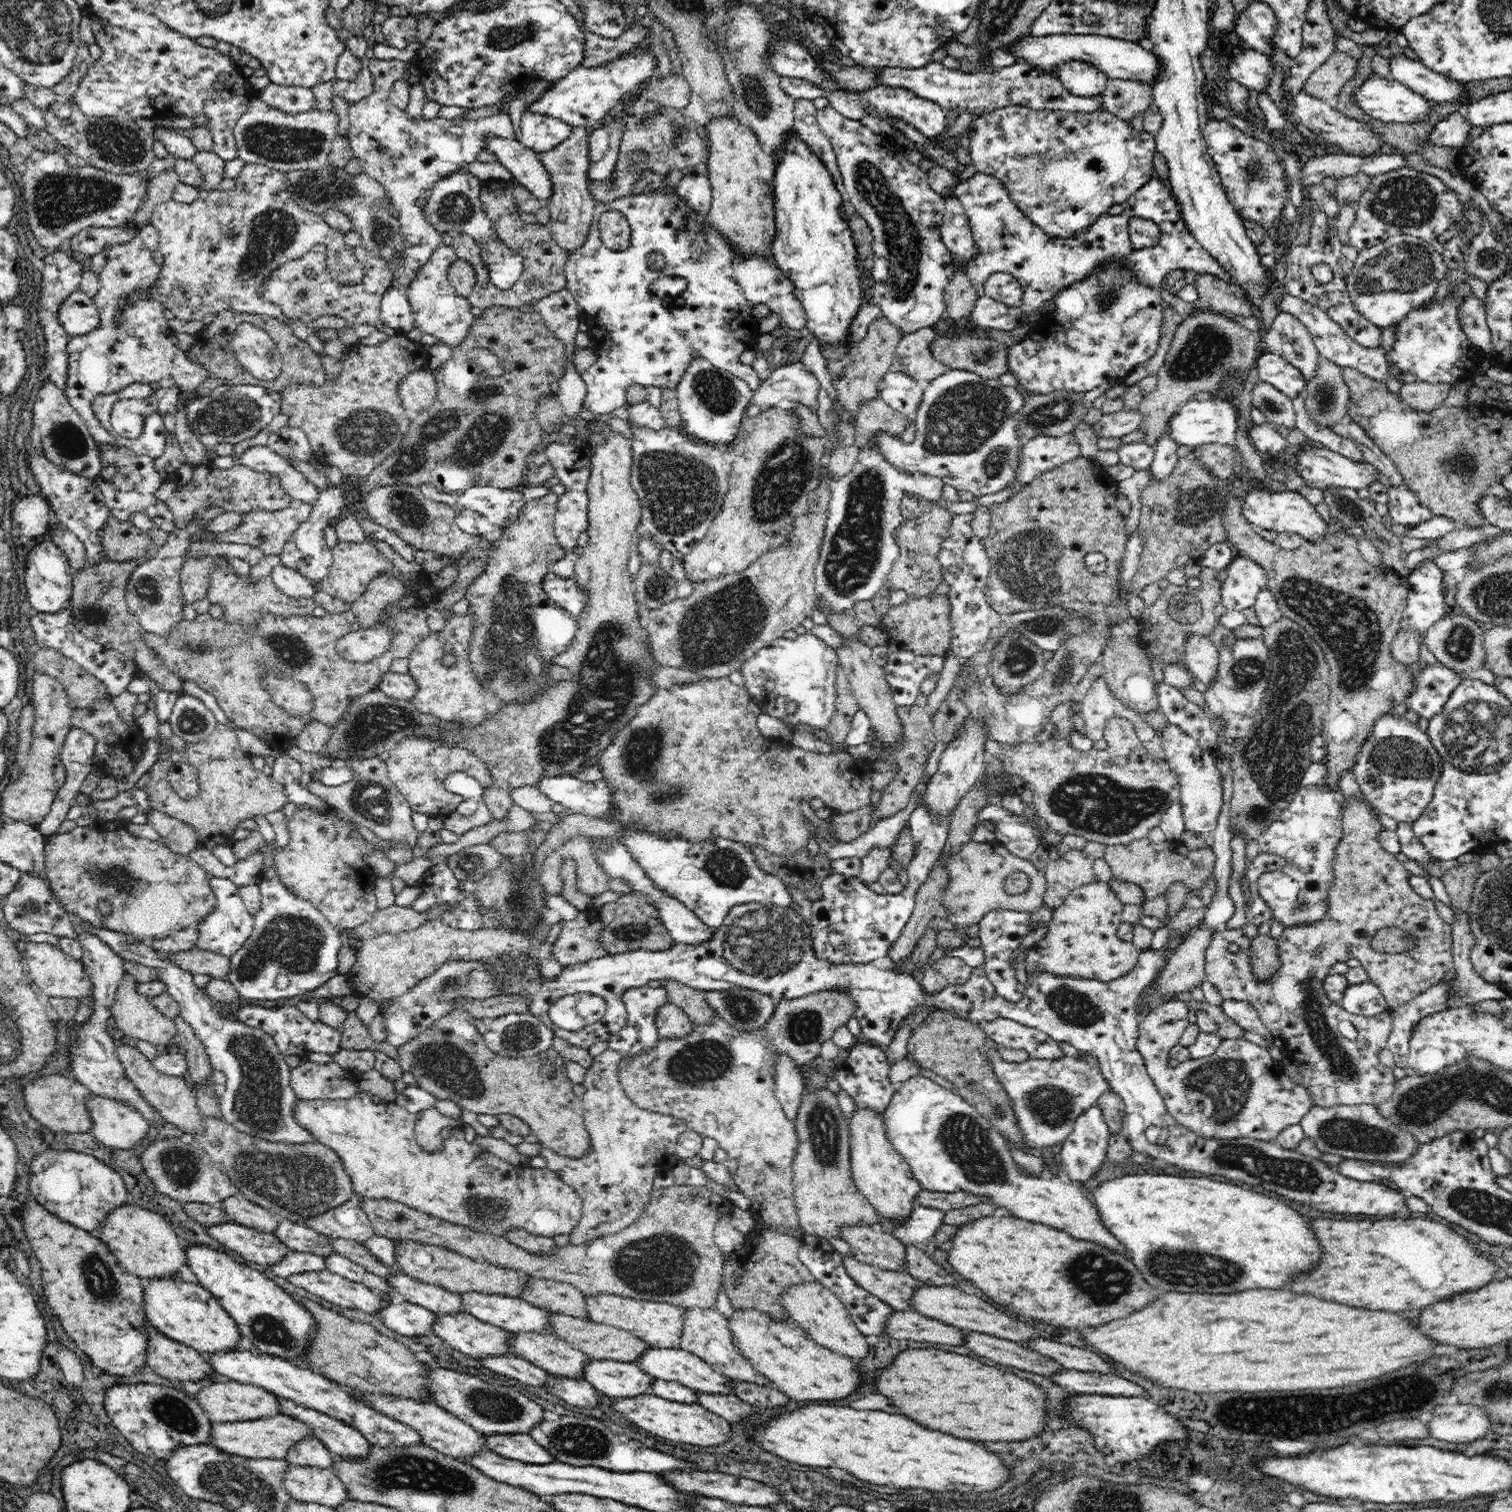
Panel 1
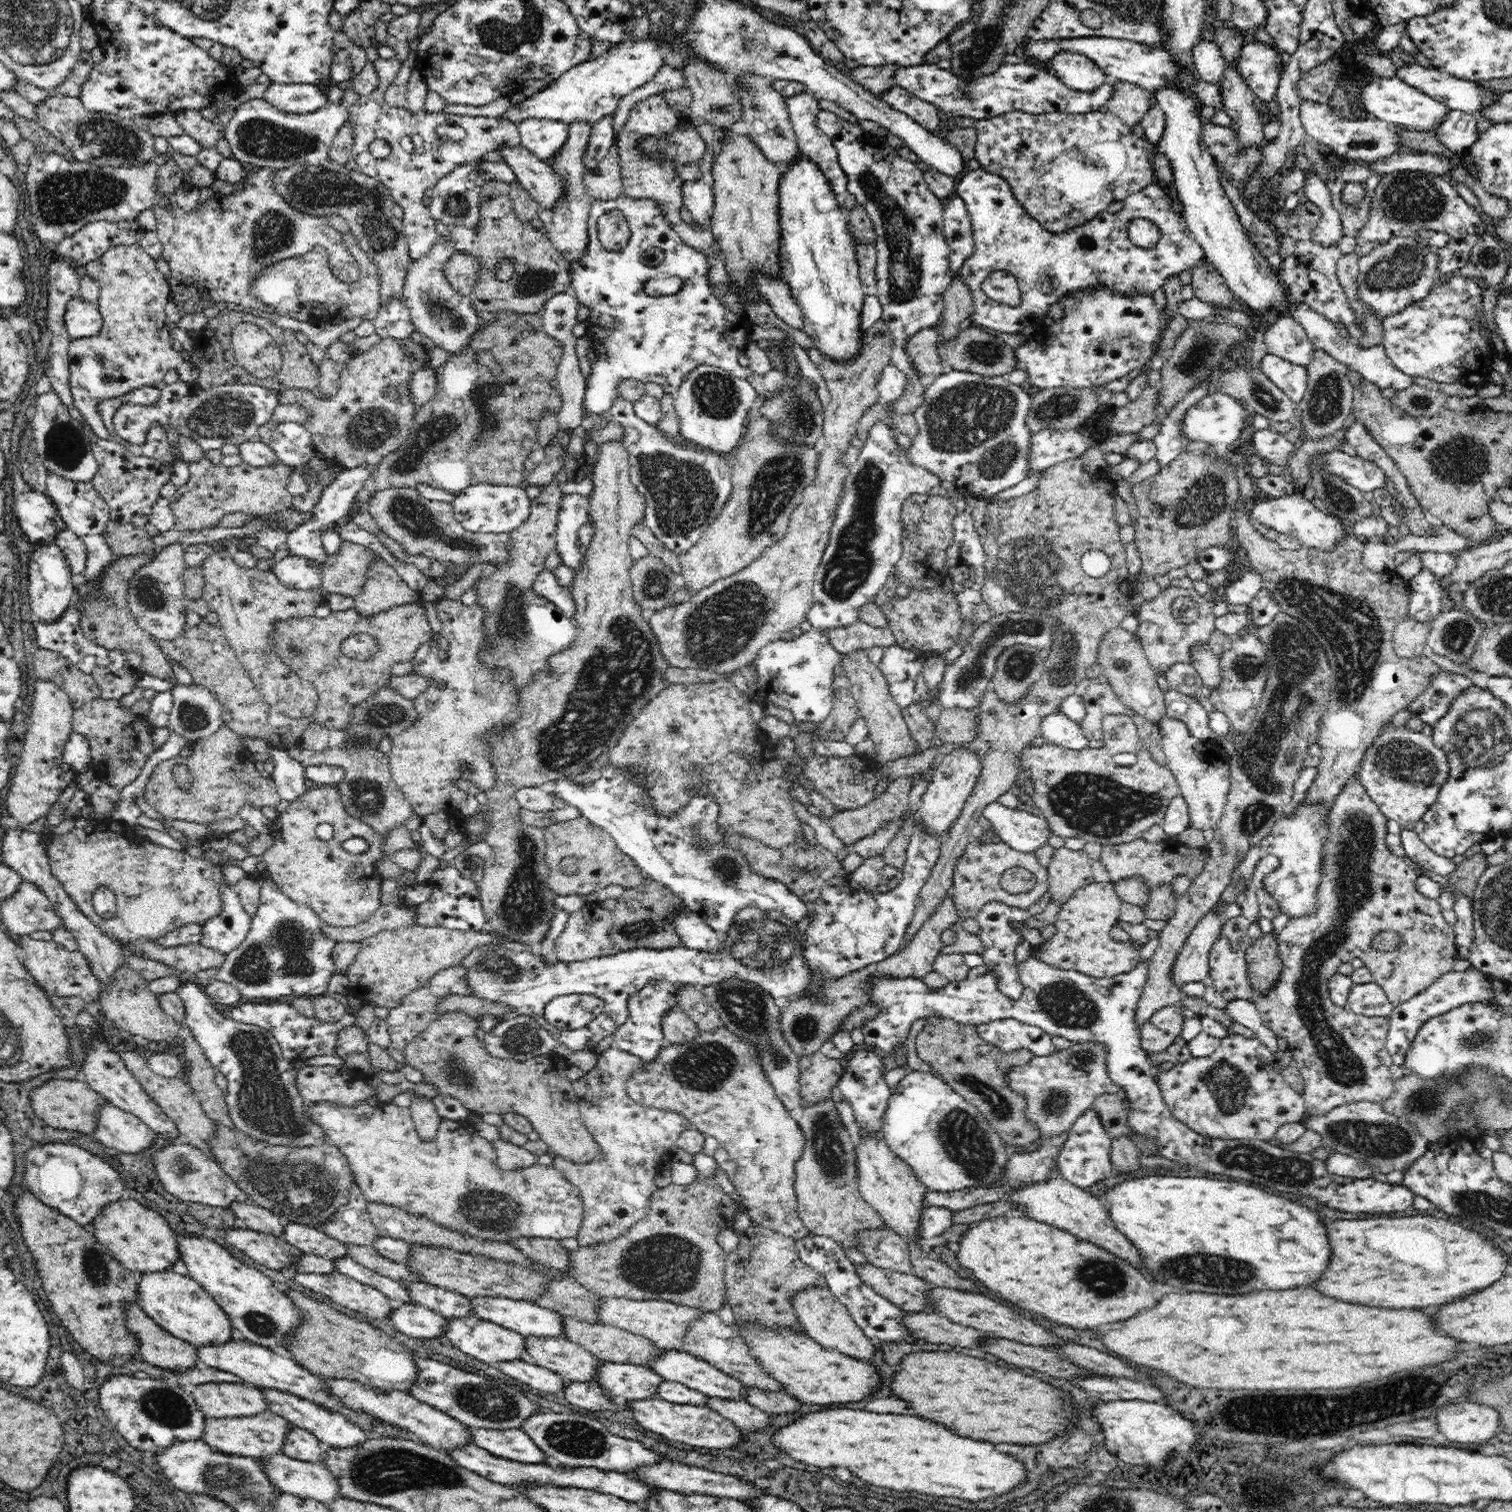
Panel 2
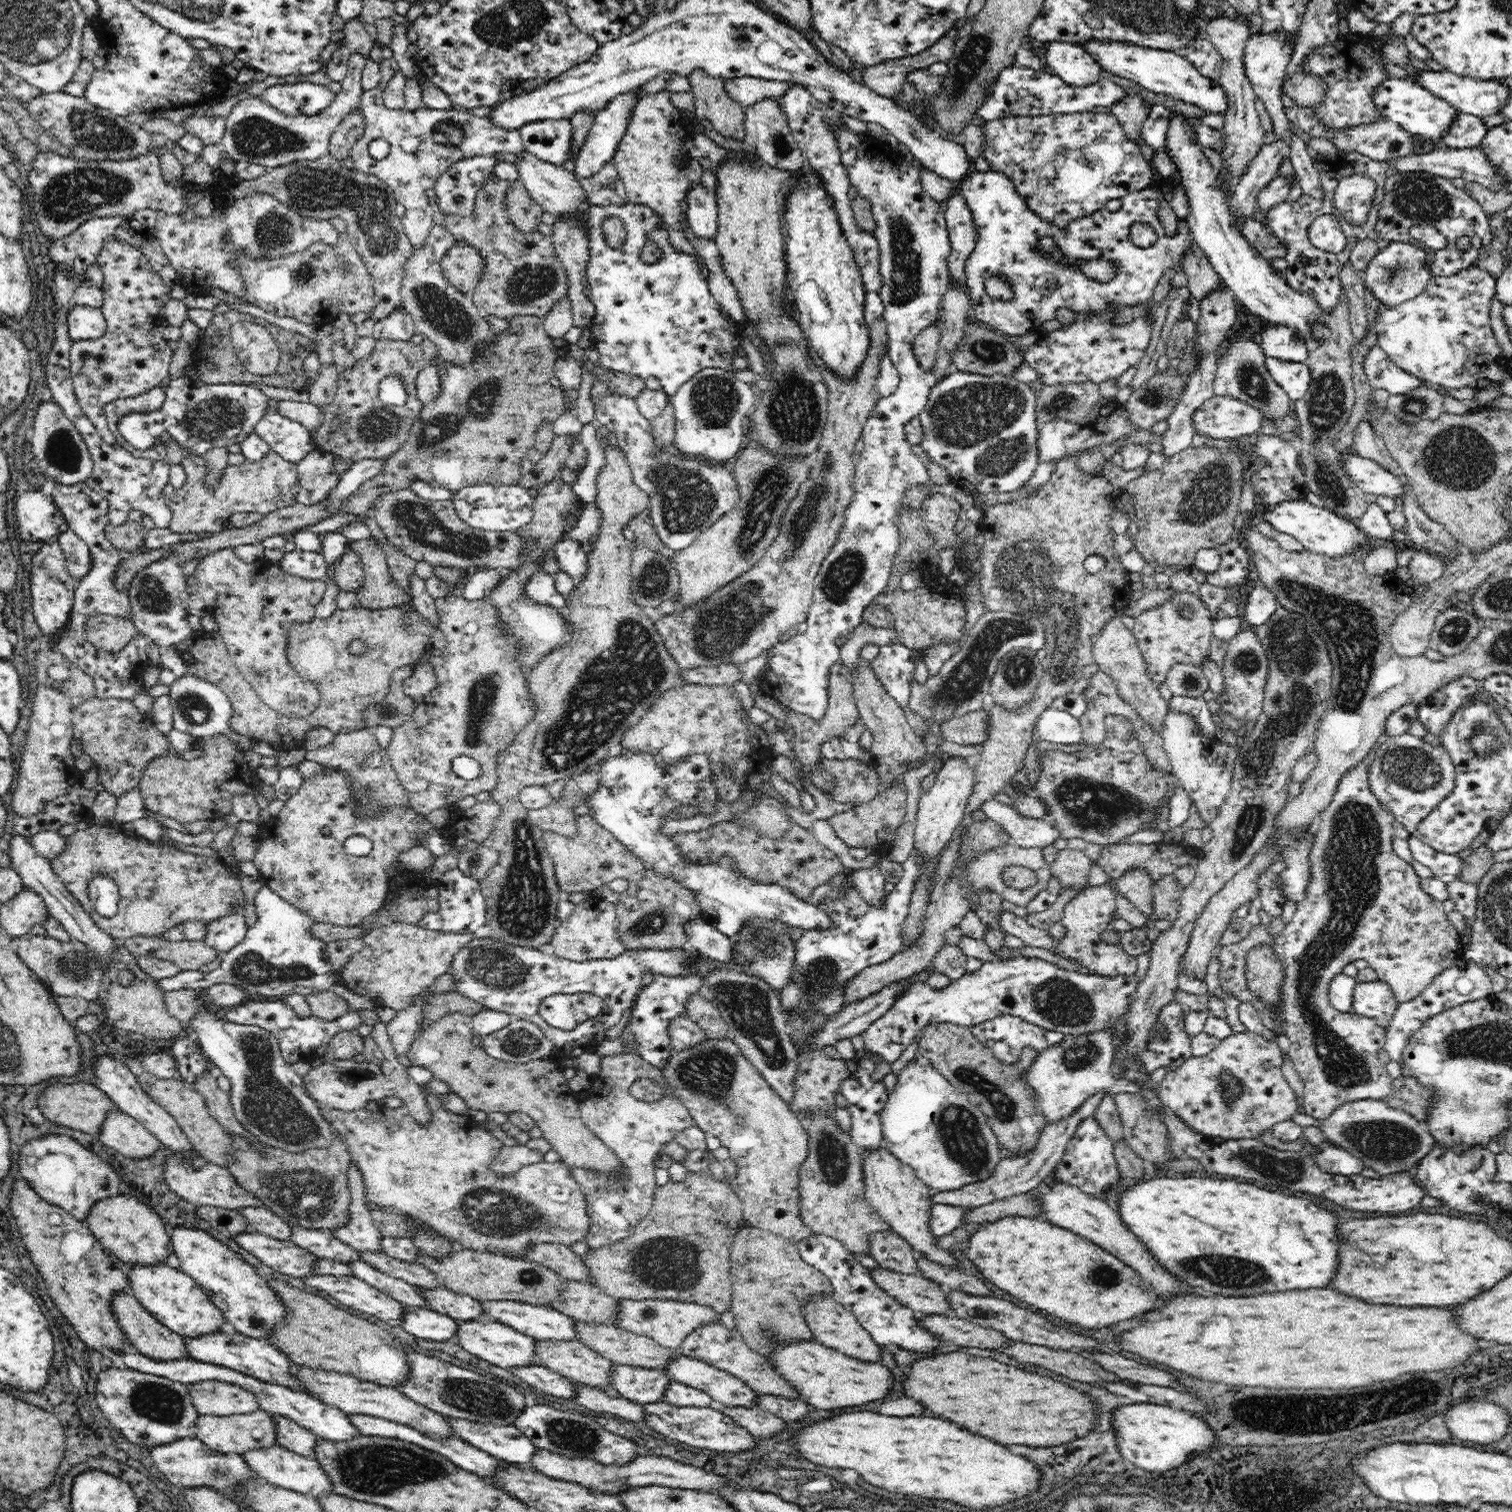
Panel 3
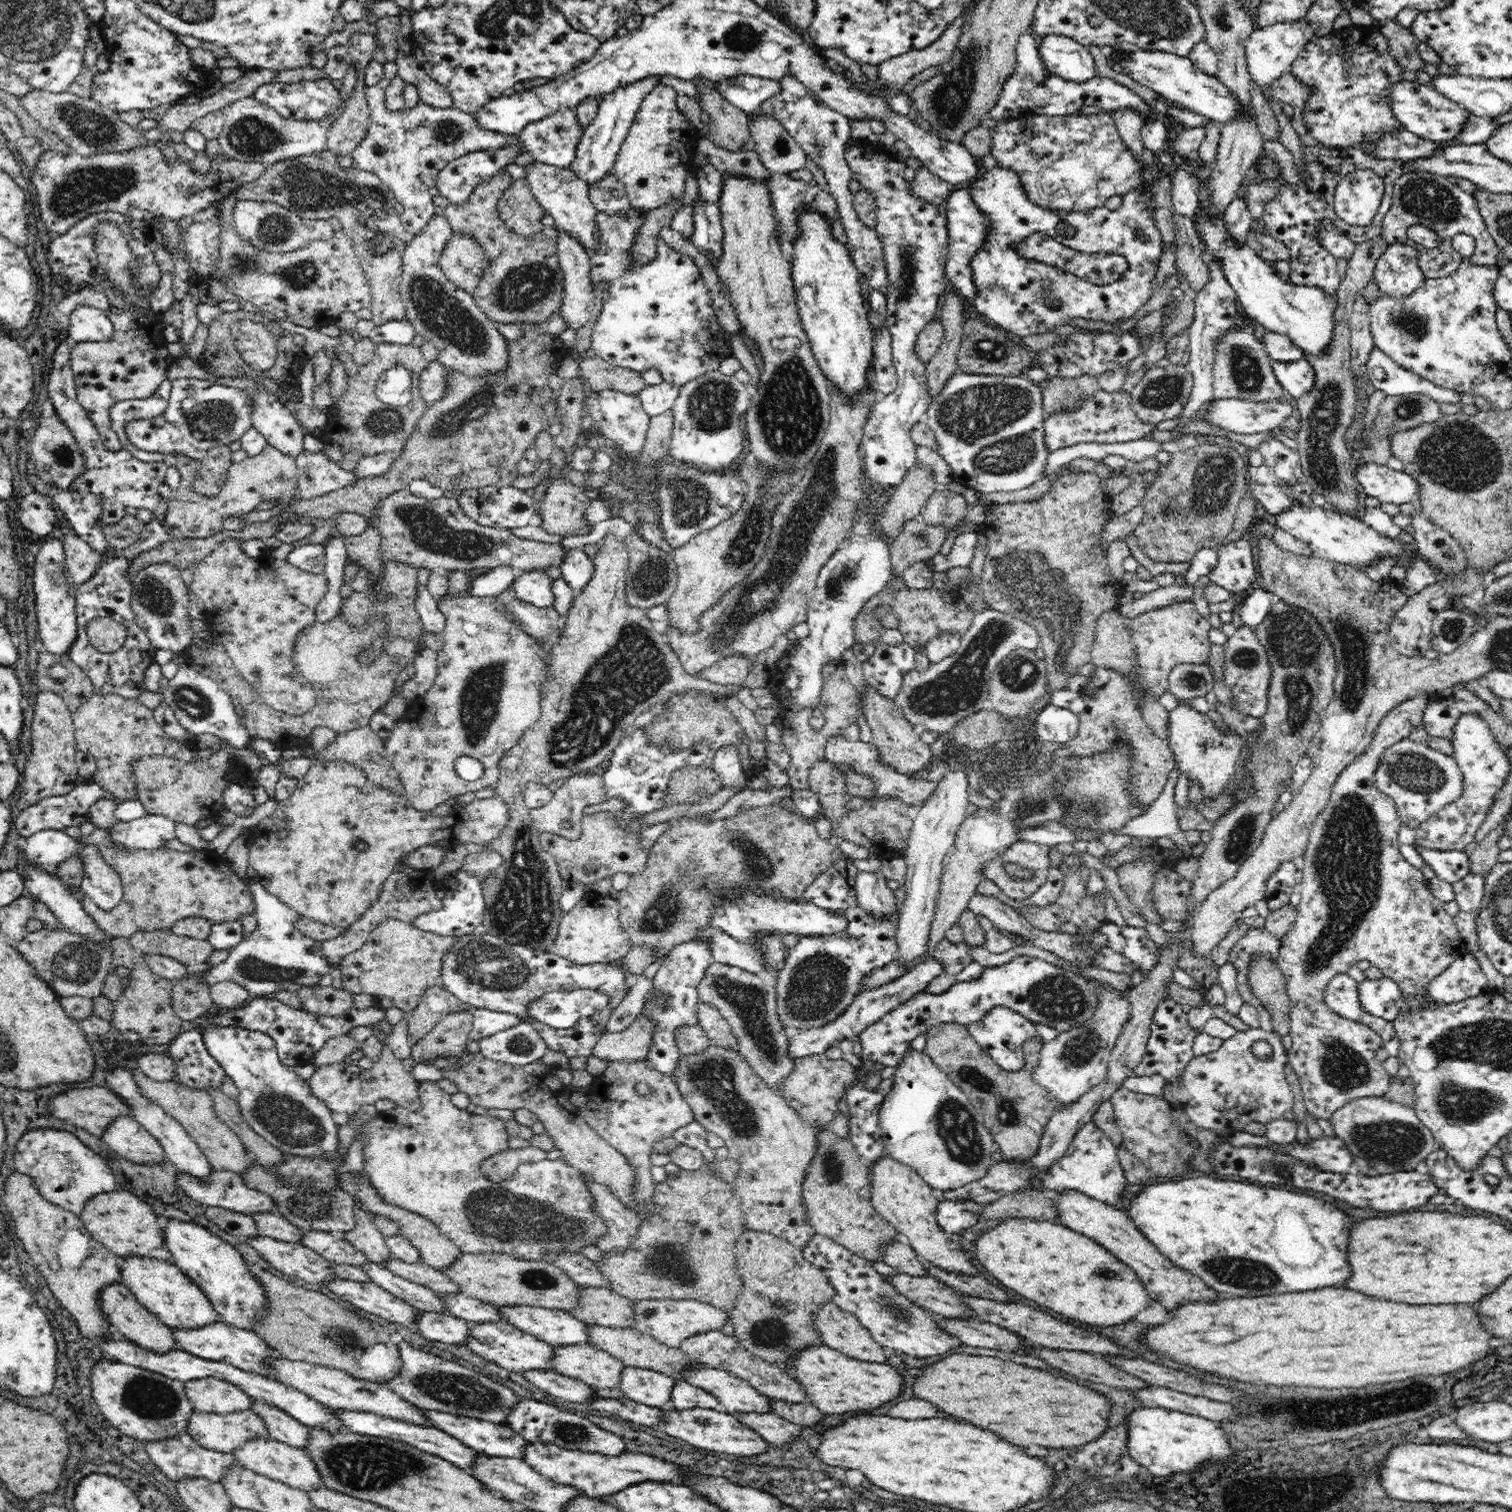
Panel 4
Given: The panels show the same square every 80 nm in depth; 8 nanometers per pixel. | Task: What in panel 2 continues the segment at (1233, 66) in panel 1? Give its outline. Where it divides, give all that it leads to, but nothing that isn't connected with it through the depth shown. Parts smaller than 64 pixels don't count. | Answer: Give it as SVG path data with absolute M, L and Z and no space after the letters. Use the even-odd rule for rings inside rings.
M1254 40L1253 42L1243 46L1241 55L1239 56L1239 74L1243 75L1243 79L1255 92L1256 97L1266 103L1269 116L1278 118L1279 103L1274 101L1274 95L1277 94L1279 80L1281 79L1282 74L1282 71L1280 71L1280 66L1282 65L1281 55L1283 55L1283 59L1287 58L1282 50L1279 50L1278 46L1277 49L1274 49L1273 47L1269 47L1258 40Z

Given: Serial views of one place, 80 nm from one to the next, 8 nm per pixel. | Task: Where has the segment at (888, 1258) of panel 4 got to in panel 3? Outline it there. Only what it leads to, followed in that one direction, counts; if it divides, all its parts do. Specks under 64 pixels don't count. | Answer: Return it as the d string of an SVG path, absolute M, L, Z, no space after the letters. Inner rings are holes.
M892 1230L874 1233L870 1236L869 1256L872 1256L882 1269L916 1275L916 1257L909 1242Z

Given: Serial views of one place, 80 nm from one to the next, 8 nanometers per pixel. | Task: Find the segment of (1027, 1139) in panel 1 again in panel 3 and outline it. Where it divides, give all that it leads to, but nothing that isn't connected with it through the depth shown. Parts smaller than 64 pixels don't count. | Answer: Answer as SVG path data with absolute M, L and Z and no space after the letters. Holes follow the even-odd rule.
M1108 1026L1105 1030L1090 1032L1090 1034L1076 1034L1076 1036L1066 1035L1060 1044L1050 1045L1044 1052L1039 1052L1036 1060L1027 1068L1023 1078L1026 1079L1028 1087L1032 1087L1035 1094L1038 1094L1038 1110L1042 1111L1045 1124L1056 1122L1057 1119L1068 1118L1074 1110L1086 1098L1092 1094L1103 1090L1110 1095L1120 1094L1120 1092L1140 1093L1141 1090L1154 1088L1158 1090L1166 1073L1167 1068L1156 1068L1150 1073L1149 1080L1144 1084L1126 1080L1126 1078L1116 1078L1112 1076L1112 1057L1115 1046L1114 1030Z

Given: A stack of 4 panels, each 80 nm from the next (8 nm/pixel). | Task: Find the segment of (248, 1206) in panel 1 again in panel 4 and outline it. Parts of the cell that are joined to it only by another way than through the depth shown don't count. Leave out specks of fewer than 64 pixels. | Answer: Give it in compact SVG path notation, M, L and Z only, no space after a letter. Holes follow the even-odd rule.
M275 1212L254 1213L251 1217L256 1223L258 1234L263 1237L275 1238L284 1242L298 1243L304 1230L288 1222Z

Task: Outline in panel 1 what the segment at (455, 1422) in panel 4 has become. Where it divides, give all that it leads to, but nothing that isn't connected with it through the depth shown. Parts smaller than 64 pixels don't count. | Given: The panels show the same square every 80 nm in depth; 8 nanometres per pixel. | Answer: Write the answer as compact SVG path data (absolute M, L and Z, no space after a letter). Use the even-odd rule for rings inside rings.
M484 1434L488 1450L500 1456L519 1460L526 1464L550 1464L554 1457L543 1446L536 1443L531 1434Z

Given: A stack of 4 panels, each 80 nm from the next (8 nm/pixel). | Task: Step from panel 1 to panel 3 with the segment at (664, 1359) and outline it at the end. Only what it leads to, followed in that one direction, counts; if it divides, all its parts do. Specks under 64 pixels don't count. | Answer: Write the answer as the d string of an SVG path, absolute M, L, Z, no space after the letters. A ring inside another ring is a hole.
M678 1353L662 1371L670 1380L707 1392L712 1400L726 1407L758 1407L758 1394L743 1380L706 1362Z

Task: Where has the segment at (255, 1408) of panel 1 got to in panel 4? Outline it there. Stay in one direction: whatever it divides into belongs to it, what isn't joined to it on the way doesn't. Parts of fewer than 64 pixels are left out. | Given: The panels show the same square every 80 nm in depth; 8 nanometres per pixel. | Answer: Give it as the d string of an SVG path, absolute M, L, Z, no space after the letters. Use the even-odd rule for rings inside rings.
M196 1378L183 1383L193 1410L224 1415L248 1410L251 1405L251 1396L219 1378Z

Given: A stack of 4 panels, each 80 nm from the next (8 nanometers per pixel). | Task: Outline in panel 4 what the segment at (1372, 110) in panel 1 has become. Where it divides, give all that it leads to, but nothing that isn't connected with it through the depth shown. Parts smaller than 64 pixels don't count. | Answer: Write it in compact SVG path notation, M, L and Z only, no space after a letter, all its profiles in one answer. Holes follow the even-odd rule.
M1405 79L1396 86L1392 86L1390 105L1392 105L1394 115L1399 118L1405 130L1424 140L1434 142L1444 142L1458 136L1463 132L1468 117L1472 115L1470 111L1461 107L1459 103L1452 102L1452 99L1440 94L1431 85L1428 86Z

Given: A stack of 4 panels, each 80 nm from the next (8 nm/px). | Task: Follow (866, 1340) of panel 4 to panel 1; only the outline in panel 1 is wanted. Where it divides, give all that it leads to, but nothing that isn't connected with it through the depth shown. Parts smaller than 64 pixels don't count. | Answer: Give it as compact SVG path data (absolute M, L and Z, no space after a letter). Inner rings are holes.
M804 1282L792 1286L783 1294L783 1306L790 1319L800 1325L819 1346L848 1358L864 1358L868 1354L869 1345L865 1335L854 1325L852 1316L842 1302L822 1283Z

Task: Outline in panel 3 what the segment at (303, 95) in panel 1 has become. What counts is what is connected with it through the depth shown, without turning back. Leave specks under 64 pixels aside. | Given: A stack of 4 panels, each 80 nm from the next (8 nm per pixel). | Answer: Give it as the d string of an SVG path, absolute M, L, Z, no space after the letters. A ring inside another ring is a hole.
M299 81L270 86L260 98L288 116L312 116L328 108L335 96L326 85Z

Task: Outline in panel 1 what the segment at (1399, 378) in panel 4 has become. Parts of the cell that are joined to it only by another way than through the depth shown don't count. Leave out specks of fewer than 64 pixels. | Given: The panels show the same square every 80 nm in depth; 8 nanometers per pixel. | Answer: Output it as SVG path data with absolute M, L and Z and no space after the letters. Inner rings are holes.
M1284 292L1279 301L1276 302L1276 306L1282 312L1288 312L1298 318L1304 327L1308 330L1308 333L1313 337L1313 344L1319 351L1319 355L1324 359L1334 363L1334 365L1340 367L1348 367L1354 370L1358 370L1363 376L1373 378L1379 382L1387 382L1388 377L1388 359L1386 358L1386 352L1382 347L1367 348L1362 347L1358 342L1354 341L1334 320L1330 319L1330 316L1320 309L1320 307L1302 300L1301 298L1292 296L1287 292Z

